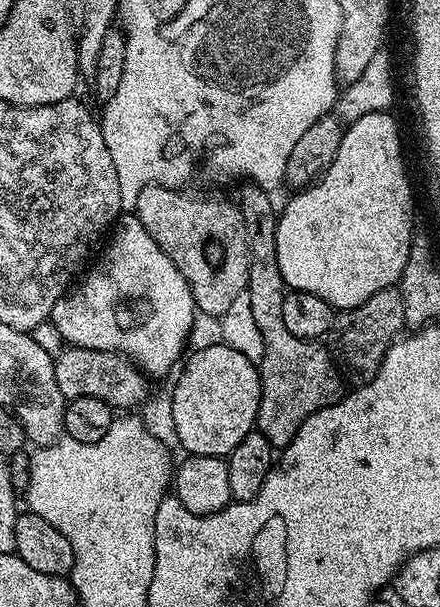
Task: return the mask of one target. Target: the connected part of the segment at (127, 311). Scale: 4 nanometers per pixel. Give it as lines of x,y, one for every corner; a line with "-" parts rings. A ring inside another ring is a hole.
122,212
108,234
108,241
109,246
102,251
85,282
70,288
55,303
49,321
66,346
120,353
147,375
165,373
182,360
185,340
193,329
195,306
191,287
179,275
179,267
151,239
147,227
139,223
136,212

